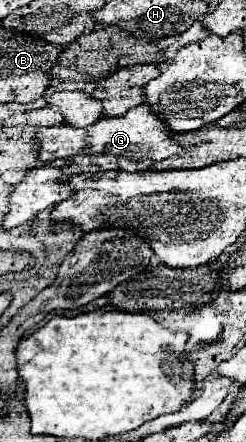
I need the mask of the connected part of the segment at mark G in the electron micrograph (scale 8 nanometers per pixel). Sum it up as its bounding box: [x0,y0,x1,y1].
[36,104,182,174]

